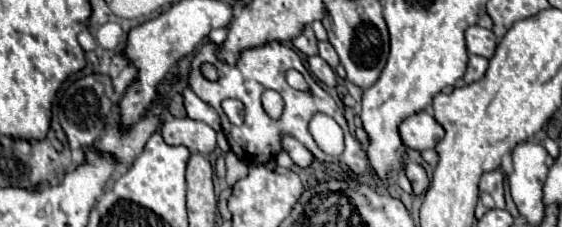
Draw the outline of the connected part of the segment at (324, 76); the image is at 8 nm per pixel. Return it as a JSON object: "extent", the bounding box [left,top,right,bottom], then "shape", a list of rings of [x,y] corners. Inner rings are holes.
{"extent":[307,55,337,87],"shape":[[[311,55],[311,57],[307,59],[307,63],[309,63],[309,71],[311,71],[319,81],[323,81],[327,87],[335,87],[335,85],[337,85],[337,75],[335,75],[335,71],[333,71],[319,55]]]}

